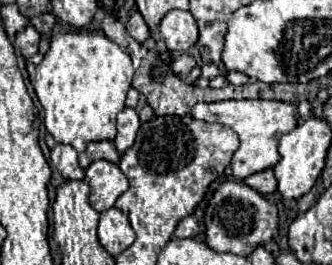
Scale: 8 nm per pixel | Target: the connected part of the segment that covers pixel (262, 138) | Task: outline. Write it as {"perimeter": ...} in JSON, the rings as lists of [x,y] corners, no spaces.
{"perimeter":[[[219,101],[219,103],[197,103],[191,109],[193,119],[201,119],[207,123],[219,123],[229,129],[233,129],[239,135],[239,149],[235,151],[231,159],[231,169],[235,179],[245,179],[251,173],[263,171],[273,167],[279,161],[277,143],[283,133],[293,131],[298,124],[298,112],[295,105],[283,103],[283,101]]]}

